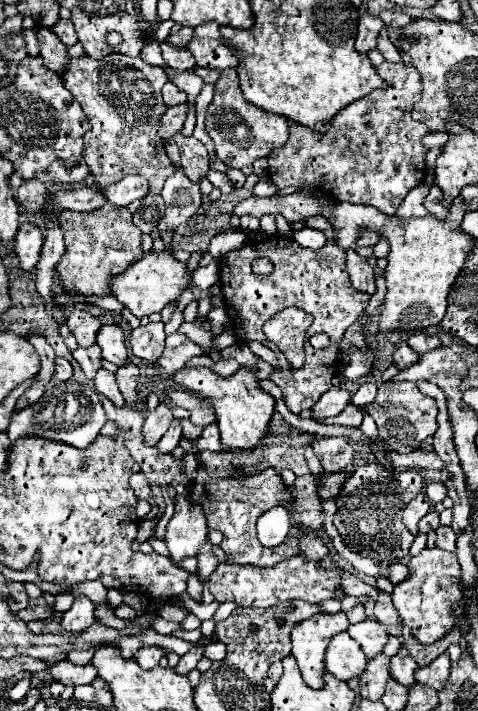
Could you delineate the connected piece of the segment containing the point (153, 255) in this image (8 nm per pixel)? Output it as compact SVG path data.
M166 230L162 235L165 243L165 250L152 250L148 254L142 254L140 260L134 260L132 264L126 266L122 274L114 274L110 278L110 294L122 302L134 316L150 316L154 312L160 312L168 302L178 300L180 290L190 286L190 274L186 272L186 264L178 262L172 256L171 239L173 230Z

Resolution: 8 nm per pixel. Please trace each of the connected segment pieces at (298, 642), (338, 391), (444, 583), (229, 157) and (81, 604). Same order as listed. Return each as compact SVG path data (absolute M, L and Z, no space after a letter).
M346 612L338 614L316 614L308 620L298 622L292 628L292 654L298 662L302 678L308 686L324 686L324 650L330 638L344 632L350 626Z
M330 388L312 406L312 418L314 420L324 420L324 418L330 418L330 416L338 416L348 402L350 402L350 394L346 390L342 390L342 388Z
M434 548L422 550L418 556L412 557L408 562L408 569L408 578L394 586L392 602L402 618L402 624L408 626L422 644L432 644L458 624L452 616L452 610L460 602L460 565L454 553Z
M234 68L224 70L218 82L214 84L214 98L208 106L208 114L212 116L206 116L206 132L214 140L218 158L232 168L242 168L246 164L252 164L254 160L268 156L274 148L280 148L288 140L288 118L284 118L282 114L268 114L266 110L252 106L242 96Z
M80 596L74 600L72 608L68 612L64 612L62 616L62 626L68 630L68 632L82 632L86 628L90 628L96 620L94 620L94 604L86 598L86 596Z

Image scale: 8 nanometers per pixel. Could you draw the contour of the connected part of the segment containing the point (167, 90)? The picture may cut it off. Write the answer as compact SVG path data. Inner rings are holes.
M168 82L164 88L162 88L162 98L164 98L164 104L166 106L176 106L176 104L182 104L186 102L186 94L174 86L172 82Z

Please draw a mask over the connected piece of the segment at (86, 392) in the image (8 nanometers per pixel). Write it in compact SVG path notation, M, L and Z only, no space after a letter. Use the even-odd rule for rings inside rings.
M64 380L58 382L54 388L50 388L36 404L14 412L6 434L12 442L22 434L40 434L42 438L64 440L76 448L88 448L98 438L104 422L106 422L106 414L100 402L100 394L84 382Z

